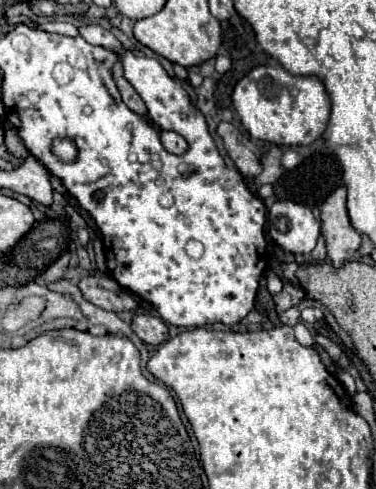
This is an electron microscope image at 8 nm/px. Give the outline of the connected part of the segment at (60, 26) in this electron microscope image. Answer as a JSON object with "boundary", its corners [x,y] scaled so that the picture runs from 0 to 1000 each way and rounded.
{"boundary":[[[114,47],[109,55],[130,67],[157,67],[157,72],[178,72],[178,76],[205,76],[210,72],[210,59],[189,47]]]}

